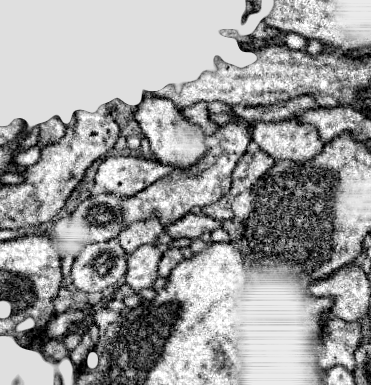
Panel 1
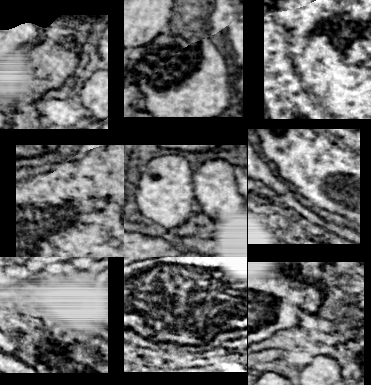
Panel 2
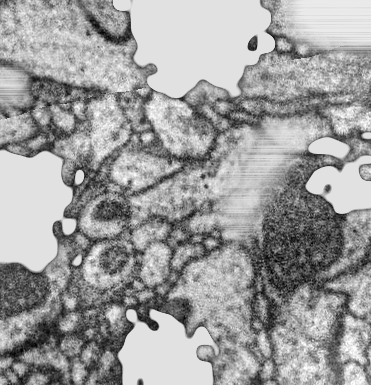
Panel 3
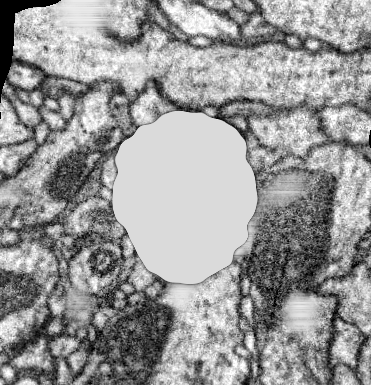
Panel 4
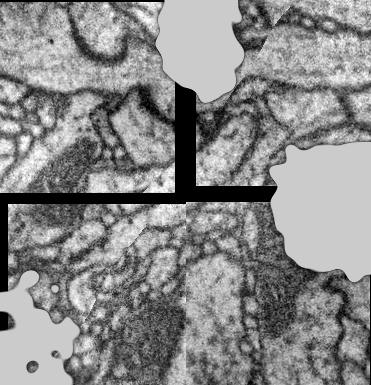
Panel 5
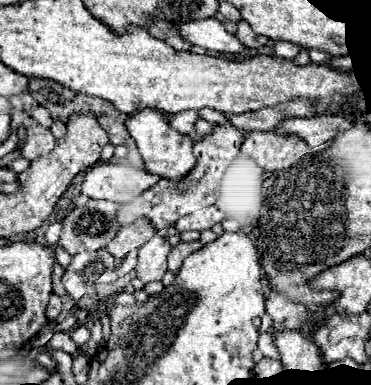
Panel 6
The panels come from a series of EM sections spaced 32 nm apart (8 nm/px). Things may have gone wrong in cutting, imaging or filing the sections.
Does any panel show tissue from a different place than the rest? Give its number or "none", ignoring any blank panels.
2

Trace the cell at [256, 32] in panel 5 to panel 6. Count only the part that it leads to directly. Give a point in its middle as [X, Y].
[249, 39]

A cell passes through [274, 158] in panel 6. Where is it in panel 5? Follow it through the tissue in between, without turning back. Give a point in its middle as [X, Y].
[292, 108]

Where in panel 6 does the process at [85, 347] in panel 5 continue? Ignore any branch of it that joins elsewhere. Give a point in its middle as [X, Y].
[61, 340]

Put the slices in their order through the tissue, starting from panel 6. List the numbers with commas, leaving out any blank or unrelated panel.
6, 1, 3, 4, 5

